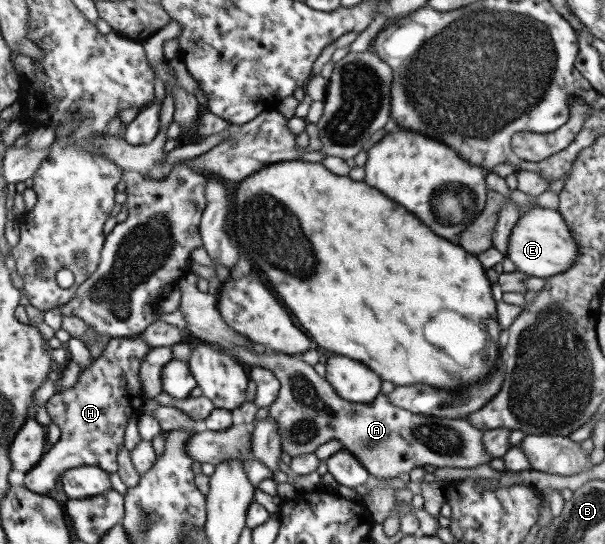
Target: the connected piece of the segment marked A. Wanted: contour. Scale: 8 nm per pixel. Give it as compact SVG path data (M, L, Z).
M246 346L217 349L243 365L249 367L260 366L268 370L279 383L277 397L268 406L268 415L276 421L280 435L280 450L286 451L290 458L314 452L317 446L328 440L338 440L343 450L348 450L364 468L366 472L376 478L394 478L400 474L408 474L412 468L423 467L426 464L438 468L472 468L479 464L488 464L492 458L482 448L482 430L474 428L466 418L440 418L412 414L408 410L392 406L388 396L380 392L370 402L349 403L335 394L330 384L314 372L310 364L302 361L300 357L285 355L276 352L256 352Z

